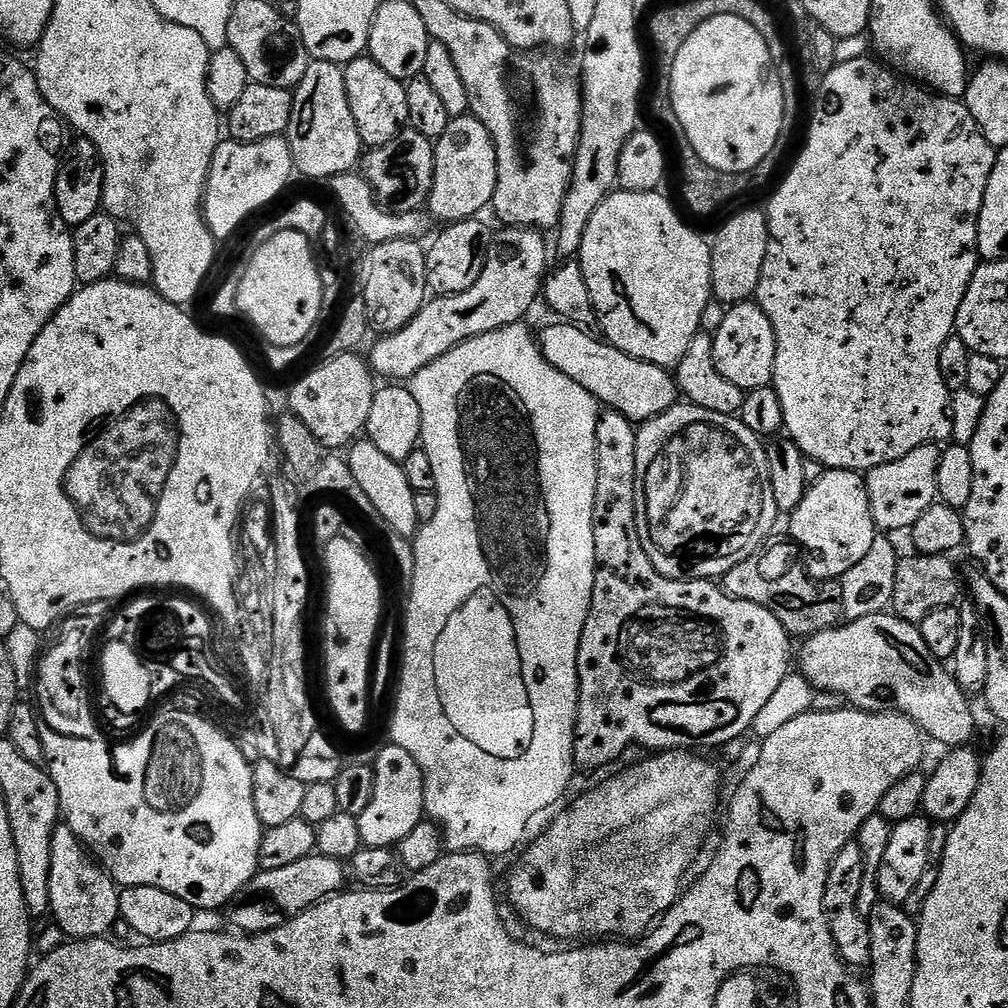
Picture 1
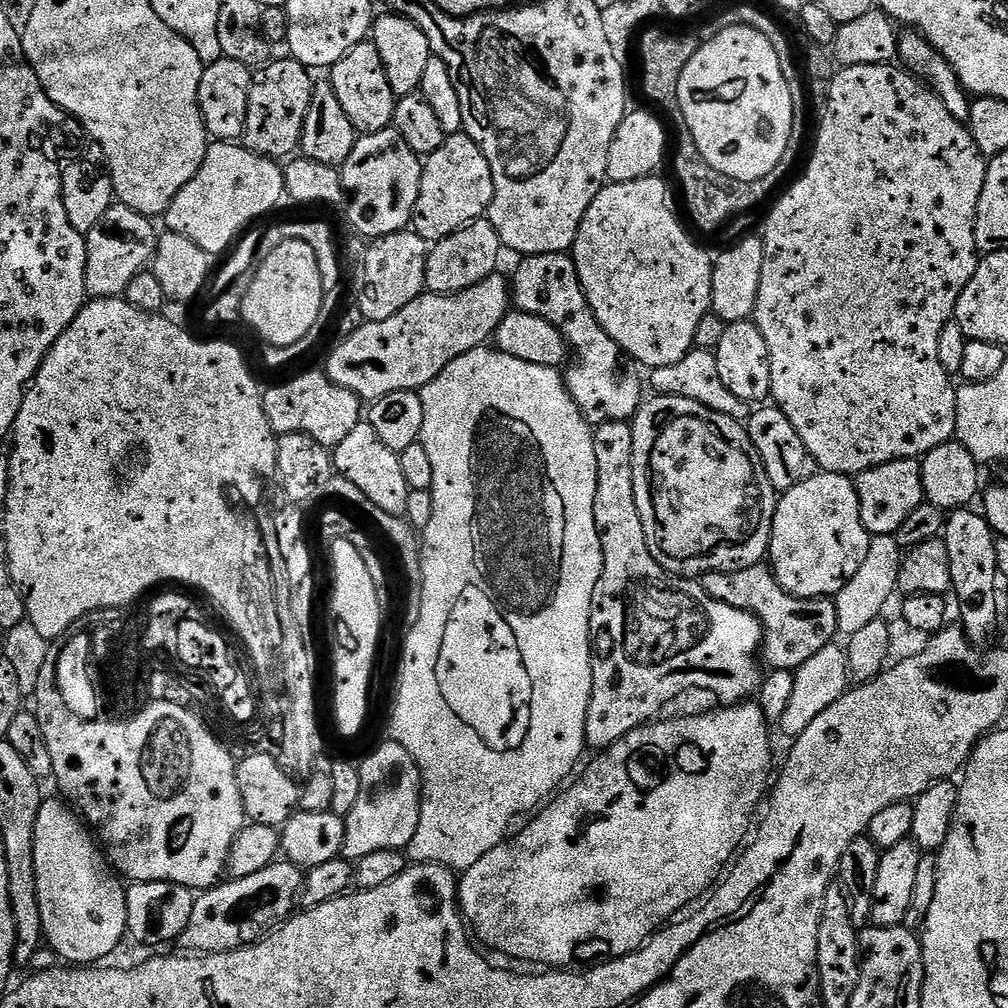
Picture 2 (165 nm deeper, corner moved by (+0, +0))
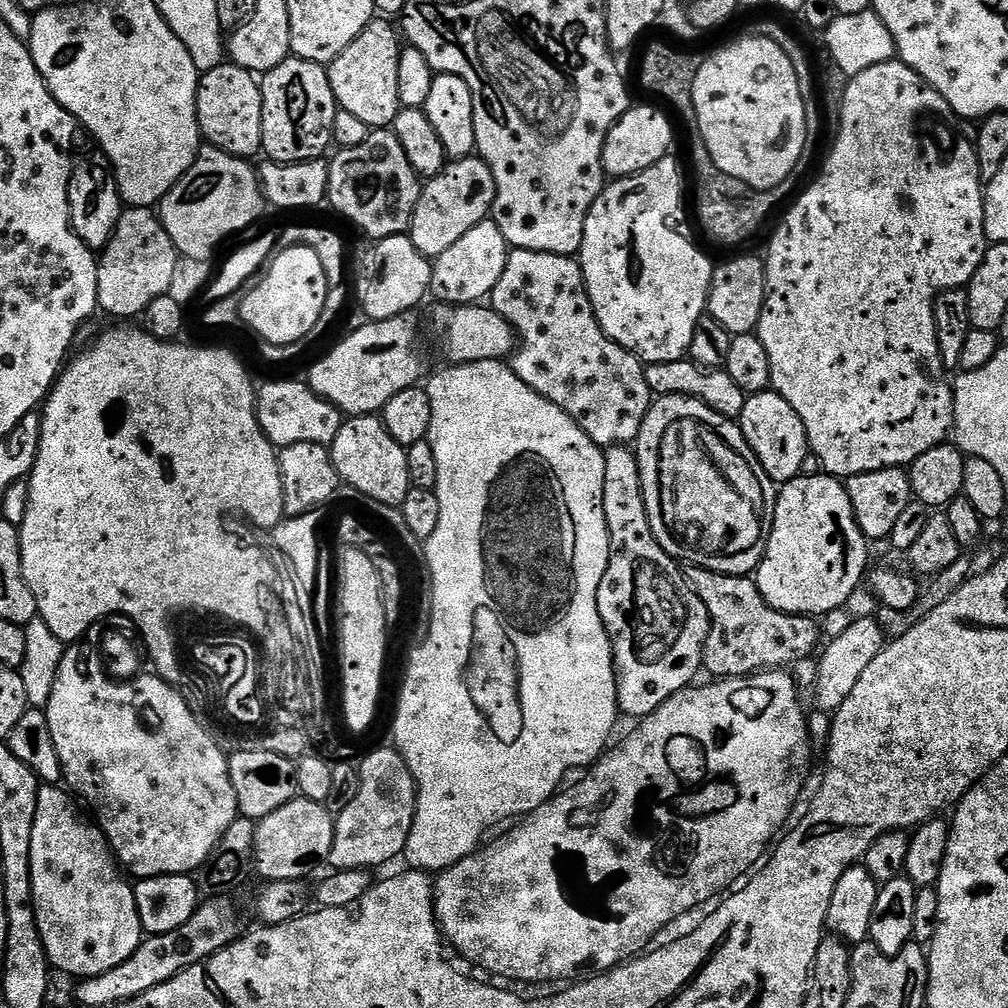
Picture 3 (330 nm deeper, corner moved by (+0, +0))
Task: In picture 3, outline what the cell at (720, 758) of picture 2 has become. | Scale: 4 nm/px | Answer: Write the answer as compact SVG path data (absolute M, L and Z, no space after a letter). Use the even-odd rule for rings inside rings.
M769 670L755 672L752 676L720 678L715 682L708 682L712 684L702 685L701 688L683 688L678 694L666 698L666 702L662 702L658 710L637 723L640 725L621 742L620 748L613 747L605 751L583 773L584 780L578 781L573 788L565 787L557 792L552 799L512 826L517 828L510 829L493 844L485 843L471 856L462 858L462 862L444 869L435 877L436 923L440 925L443 939L449 945L452 943L466 959L478 967L487 968L494 975L501 976L501 981L572 982L585 974L603 974L621 967L629 958L641 955L651 945L654 934L658 934L662 926L674 922L678 914L686 914L686 910L694 910L694 906L702 906L702 902L727 893L733 887L731 884L743 872L751 873L761 863L765 855L764 847L777 839L776 831L787 822L788 815L800 796L800 787L808 776L808 767L812 764L812 740L808 737L808 720L804 717L804 708L800 705L799 698L796 697L796 684L788 674L784 670Z

